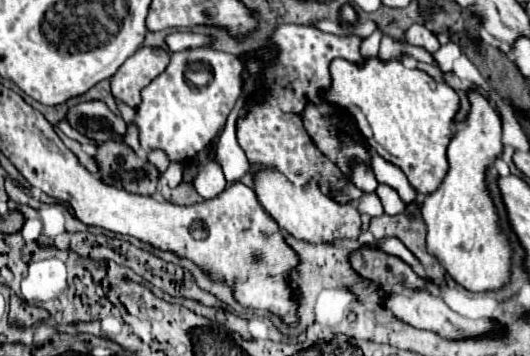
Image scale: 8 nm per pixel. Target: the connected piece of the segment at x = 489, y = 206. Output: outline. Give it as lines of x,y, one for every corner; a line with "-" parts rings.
472,90
470,114
466,128
454,134
448,144
450,170
440,188
428,196
418,196
422,202
422,220
426,222
426,246
436,256
446,272
466,290
500,290
512,278
512,244
498,222
498,210
486,186
486,172
490,164
502,154
502,120
494,106

